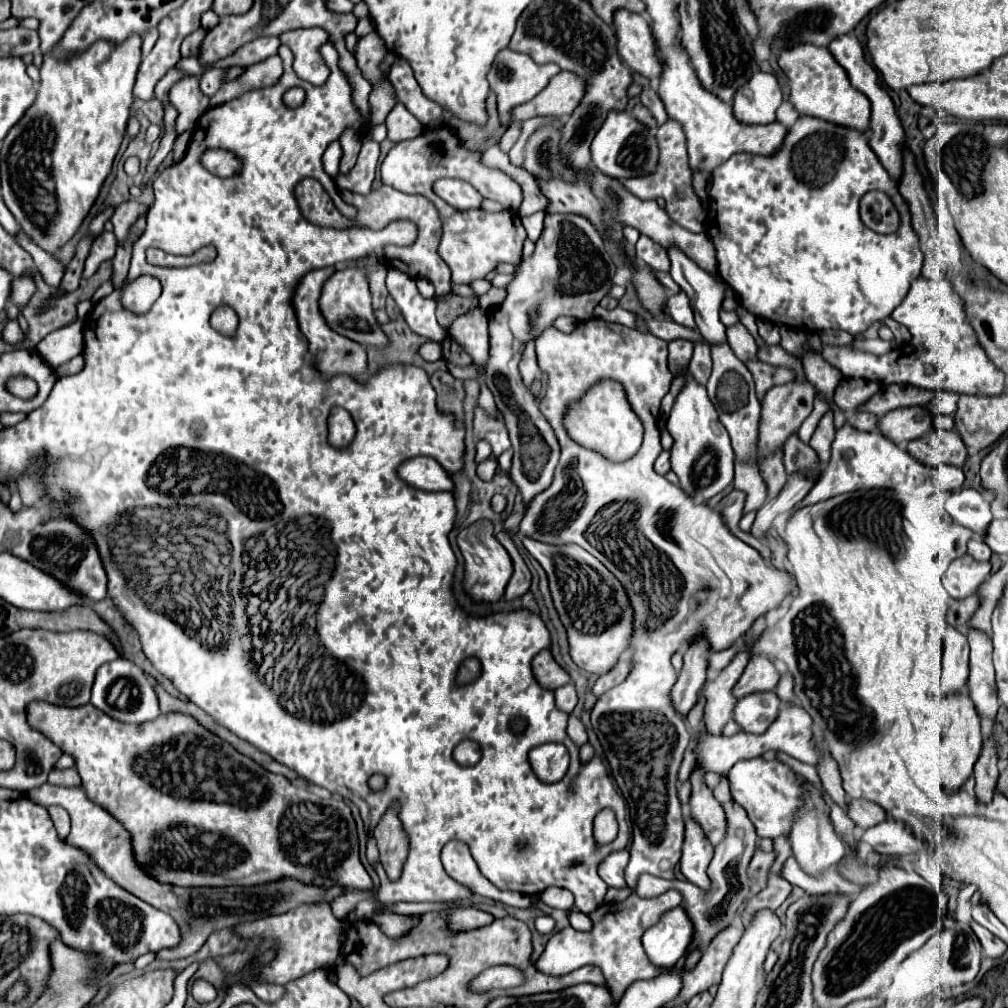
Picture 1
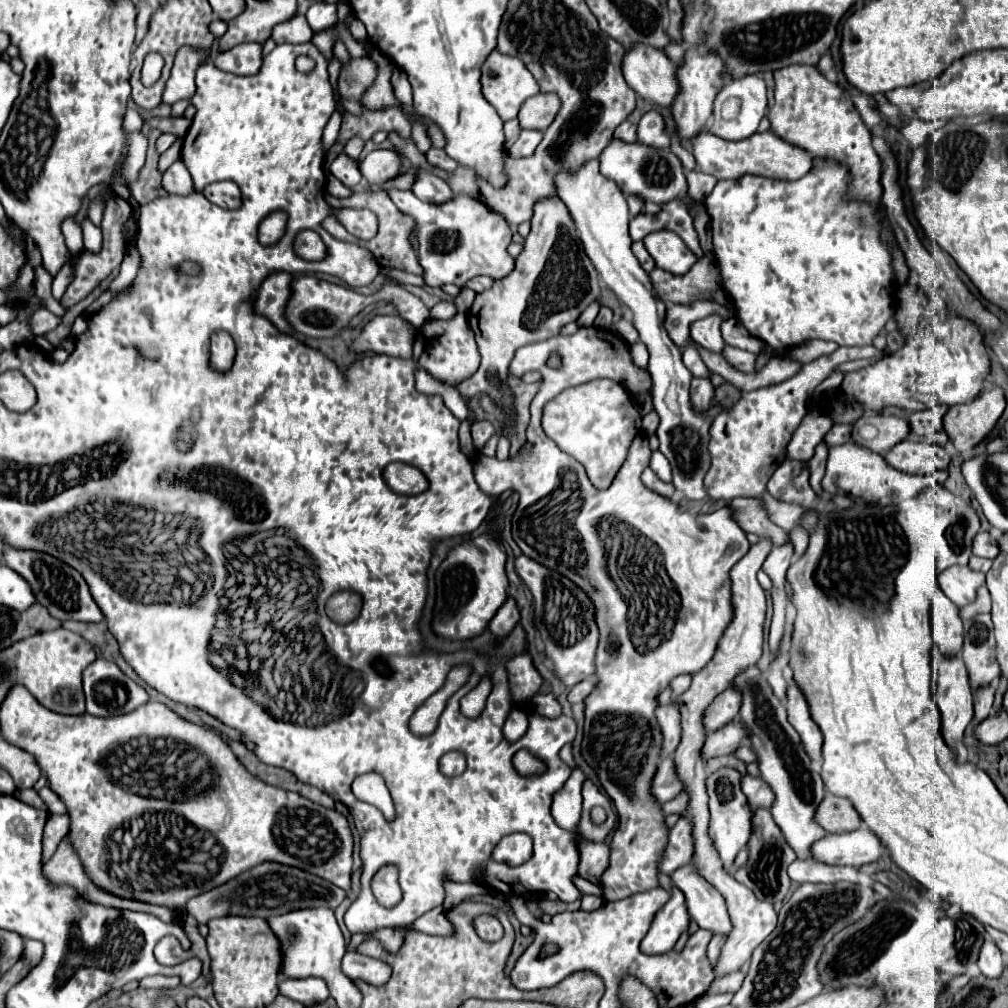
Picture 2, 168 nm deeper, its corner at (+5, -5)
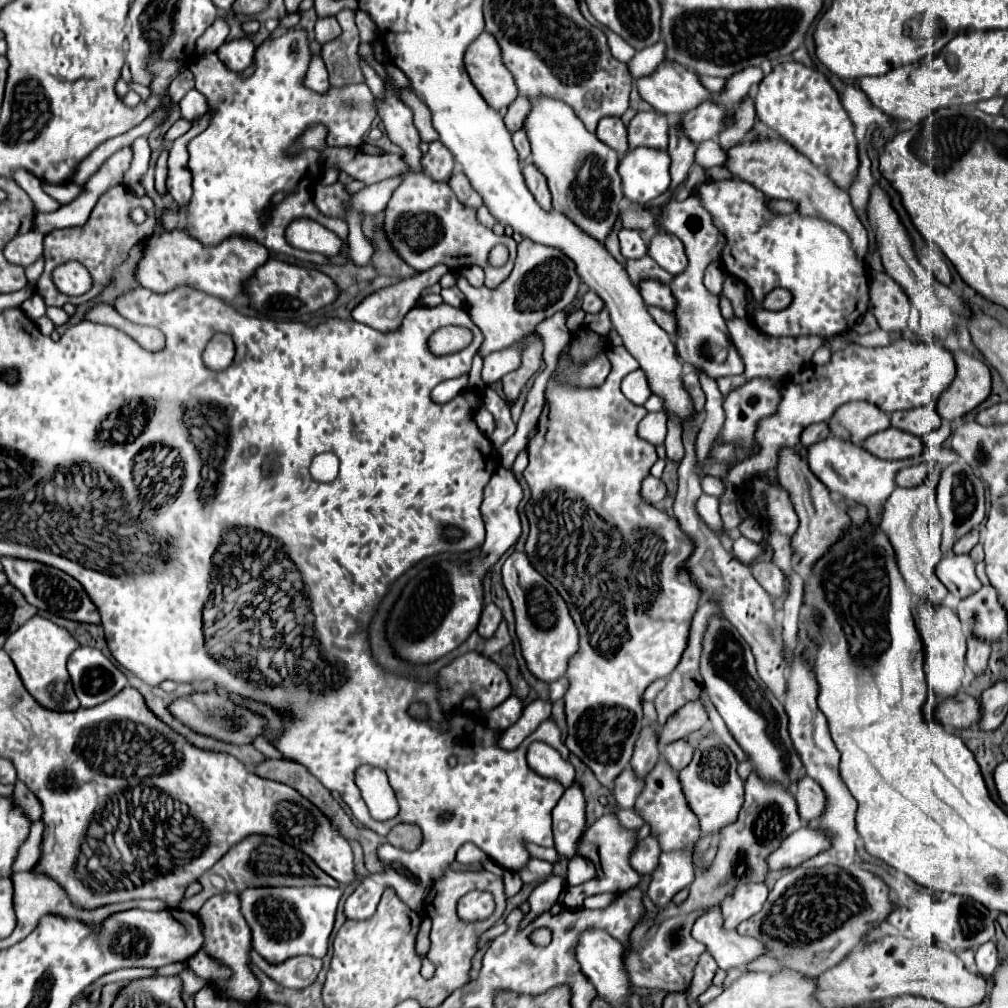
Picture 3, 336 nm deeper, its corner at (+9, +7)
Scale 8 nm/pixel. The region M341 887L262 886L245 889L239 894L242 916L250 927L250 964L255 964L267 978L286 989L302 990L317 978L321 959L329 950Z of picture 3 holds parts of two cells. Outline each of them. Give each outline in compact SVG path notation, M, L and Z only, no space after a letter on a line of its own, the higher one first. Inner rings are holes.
M262 886L245 889L239 894L242 916L250 927L251 949L271 964L307 955L322 959L329 950L341 887Z
M253 949L250 950L249 955L250 964L255 964L267 978L286 987L286 989L302 990L302 988L310 986L323 967L321 959L307 955L293 957L285 962L279 962L279 964L271 964L271 962L264 960Z

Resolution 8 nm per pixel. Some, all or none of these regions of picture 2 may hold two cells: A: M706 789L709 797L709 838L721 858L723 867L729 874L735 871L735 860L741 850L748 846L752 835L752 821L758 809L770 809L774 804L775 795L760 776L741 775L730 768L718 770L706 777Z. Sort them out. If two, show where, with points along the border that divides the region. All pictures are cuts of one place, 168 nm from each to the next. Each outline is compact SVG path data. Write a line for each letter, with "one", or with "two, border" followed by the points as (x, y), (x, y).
A: two, border (741, 775), (739, 786), (752, 815)

